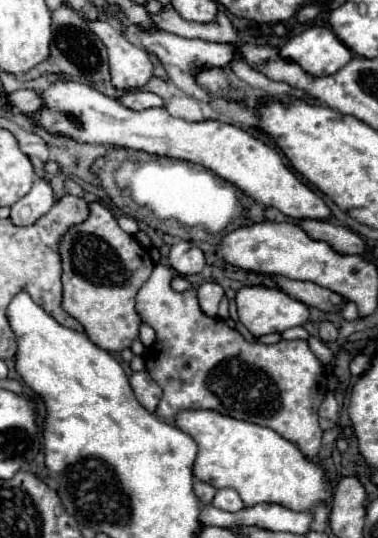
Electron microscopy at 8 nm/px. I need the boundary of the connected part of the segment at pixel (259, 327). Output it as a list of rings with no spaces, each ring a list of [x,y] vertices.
[[[246,285],[236,293],[236,305],[238,305],[238,321],[256,337],[268,333],[280,333],[288,327],[304,325],[308,321],[308,307],[298,299],[292,299],[288,293],[280,291],[278,287]]]

